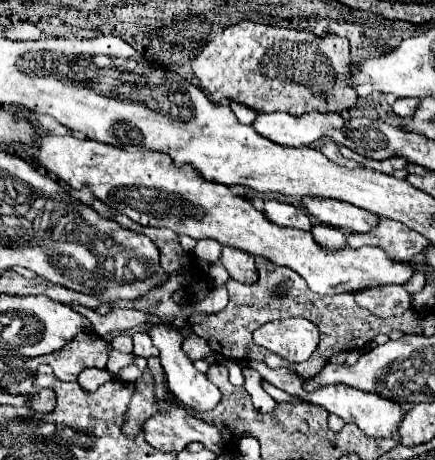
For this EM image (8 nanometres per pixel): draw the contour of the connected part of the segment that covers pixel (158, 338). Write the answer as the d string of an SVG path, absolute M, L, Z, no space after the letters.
M151 325L149 329L149 337L153 341L153 345L159 349L159 359L161 359L161 365L165 369L165 375L167 375L167 385L169 389L173 391L173 395L185 405L185 407L191 407L193 411L197 413L205 413L205 411L211 411L219 399L221 399L221 393L219 389L203 375L199 373L195 367L193 367L193 361L183 353L181 349L181 341L183 341L183 335L177 327L171 327L171 325Z

